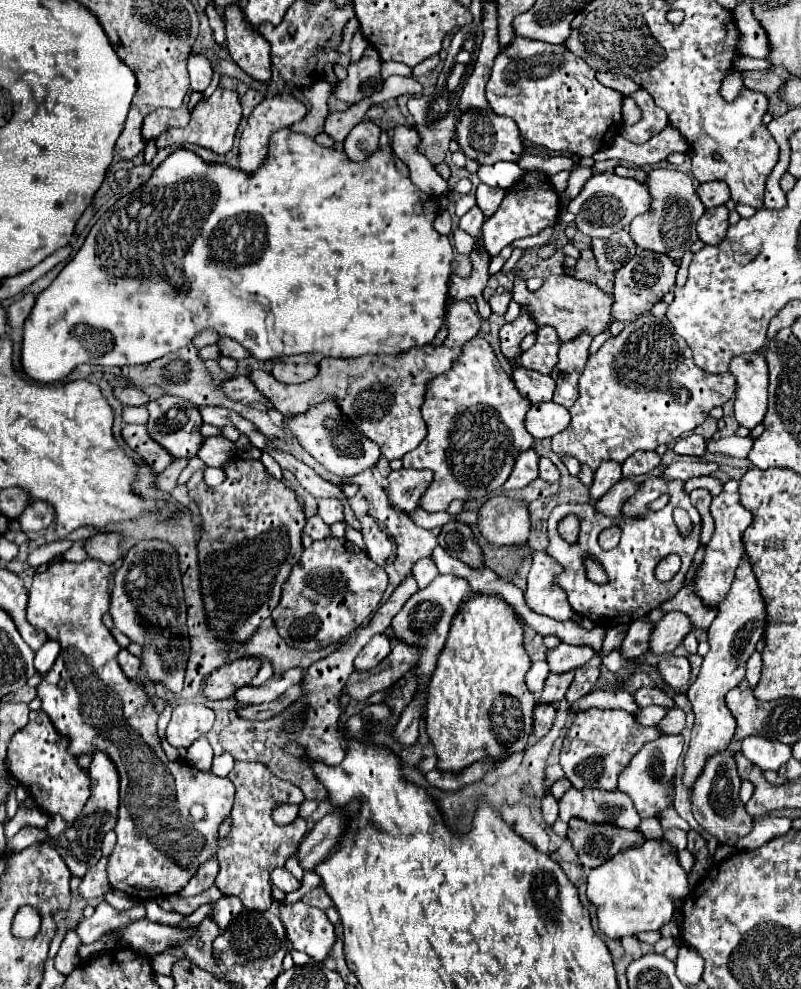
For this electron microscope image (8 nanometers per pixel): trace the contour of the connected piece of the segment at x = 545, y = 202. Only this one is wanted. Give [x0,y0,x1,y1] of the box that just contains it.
[482,173,560,257]

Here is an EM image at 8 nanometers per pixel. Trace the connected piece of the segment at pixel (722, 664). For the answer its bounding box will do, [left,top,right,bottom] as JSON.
[684,559,766,787]

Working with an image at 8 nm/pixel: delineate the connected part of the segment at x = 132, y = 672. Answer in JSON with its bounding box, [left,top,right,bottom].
[118,649,140,679]

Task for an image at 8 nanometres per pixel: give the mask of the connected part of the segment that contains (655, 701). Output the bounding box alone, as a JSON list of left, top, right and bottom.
[634,687,674,709]

